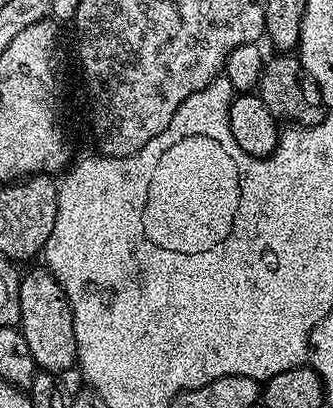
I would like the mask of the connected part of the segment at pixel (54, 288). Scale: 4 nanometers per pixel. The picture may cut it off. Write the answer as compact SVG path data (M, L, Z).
M45 268L30 270L21 275L20 284L20 316L22 321L20 329L24 340L28 340L28 348L32 352L32 360L36 360L39 371L48 374L65 375L65 370L74 370L78 361L78 349L76 348L76 328L72 328L72 308L66 299L66 293L62 285L54 279L54 275Z

